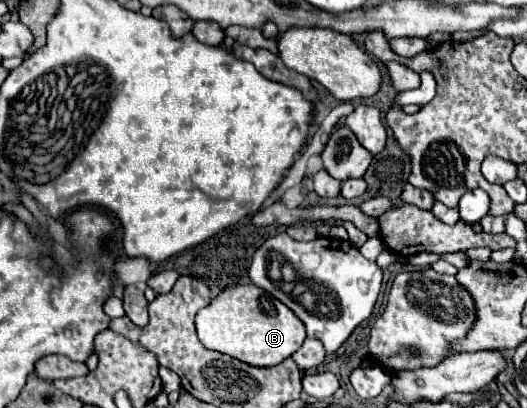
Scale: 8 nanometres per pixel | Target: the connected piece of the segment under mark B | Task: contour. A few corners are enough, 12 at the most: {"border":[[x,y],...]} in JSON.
{"border":[[253,284],[197,312],[205,348],[257,368],[305,340],[285,304]]}

